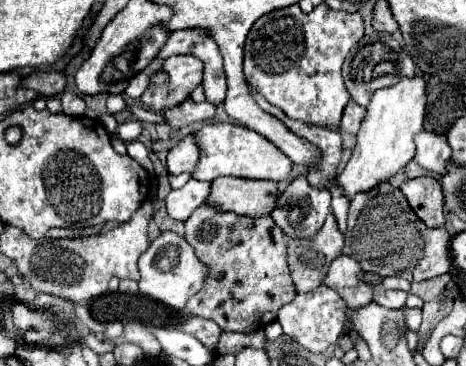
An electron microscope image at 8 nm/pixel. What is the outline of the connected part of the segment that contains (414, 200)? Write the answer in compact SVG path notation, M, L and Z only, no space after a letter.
M424 176L424 178L406 180L400 190L406 196L408 204L412 206L412 210L416 212L416 216L428 228L440 228L446 224L444 192L436 178Z

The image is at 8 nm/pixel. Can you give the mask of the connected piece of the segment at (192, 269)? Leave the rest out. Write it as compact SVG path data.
M162 232L150 244L150 248L140 256L138 268L140 268L140 276L142 276L138 282L140 292L174 310L182 310L188 296L196 294L204 286L204 274L206 274L204 264L200 264L194 250L190 248L190 244L174 232Z

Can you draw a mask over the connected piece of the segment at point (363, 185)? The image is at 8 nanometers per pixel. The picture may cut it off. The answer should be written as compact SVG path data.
M414 76L412 80L402 80L402 84L382 88L382 90L374 92L372 102L368 104L366 110L368 110L368 114L366 114L366 118L358 130L358 142L356 142L356 148L352 150L352 158L348 160L342 174L336 176L336 184L342 188L342 192L348 200L352 200L354 194L358 194L358 192L368 192L368 190L376 188L378 184L388 182L398 170L402 170L414 158L414 154L416 154L414 136L422 130L422 124L424 124L426 80L422 76Z

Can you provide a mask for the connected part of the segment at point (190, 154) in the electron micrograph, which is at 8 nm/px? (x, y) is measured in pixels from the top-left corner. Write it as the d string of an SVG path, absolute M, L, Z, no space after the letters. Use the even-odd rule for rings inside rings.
M186 136L184 140L178 142L176 148L172 148L168 152L168 174L182 174L182 172L192 172L192 168L196 168L196 160L198 160L198 150L196 142L192 140L192 136Z

